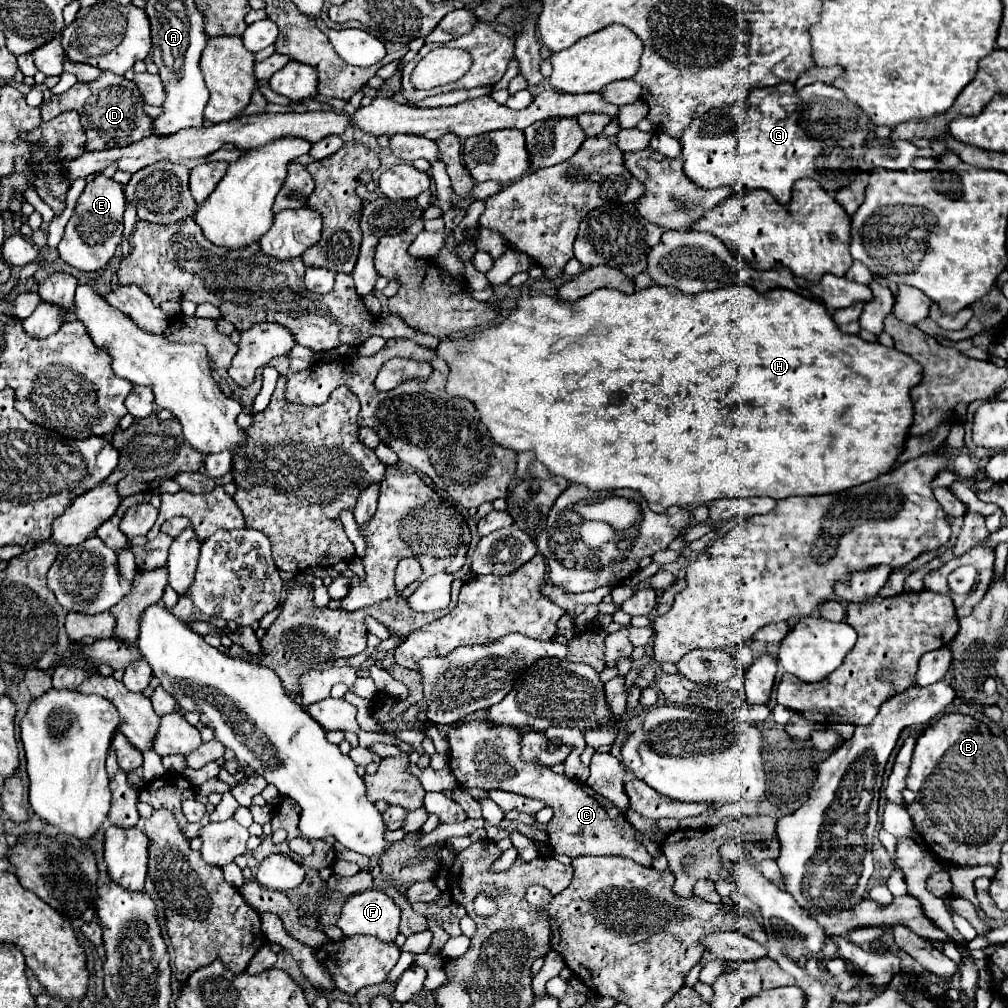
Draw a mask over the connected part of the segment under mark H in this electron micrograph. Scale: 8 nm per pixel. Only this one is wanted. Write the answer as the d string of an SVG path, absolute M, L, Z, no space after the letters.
M658 284L634 294L624 294L614 288L598 288L574 302L562 302L546 295L523 294L502 324L484 328L482 332L460 340L444 338L436 350L450 366L446 392L450 396L468 398L476 406L482 424L498 446L510 448L514 452L534 450L538 460L554 476L584 484L590 490L638 490L654 512L664 512L670 506L710 504L712 500L724 496L770 496L780 500L788 496L832 494L886 474L896 466L896 458L904 450L908 426L912 424L914 416L908 392L910 386L918 384L922 376L920 364L906 354L896 352L894 348L886 348L878 342L864 342L860 336L840 332L824 304L802 298L800 294L787 289L776 288L761 293L746 284L734 284L692 296L676 290L674 286L664 288Z

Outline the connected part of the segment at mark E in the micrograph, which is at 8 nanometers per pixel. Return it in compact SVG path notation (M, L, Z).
M98 174L92 182L86 184L84 192L80 194L80 198L76 202L74 214L66 224L64 238L60 240L60 244L57 246L60 258L70 266L74 262L76 262L76 266L78 266L78 262L86 266L88 252L90 252L90 238L94 238L94 270L104 268L112 260L112 256L114 256L114 252L122 240L124 208L126 208L126 200L122 194L122 184L114 182L112 178Z

